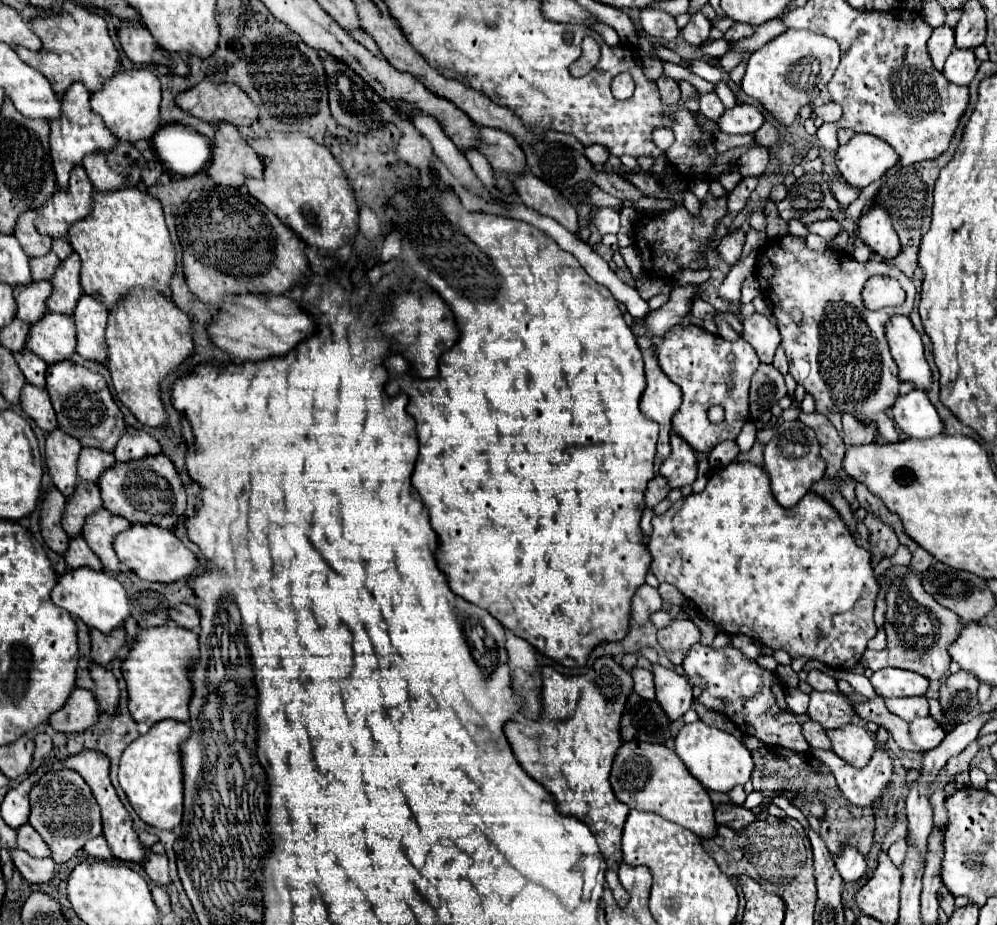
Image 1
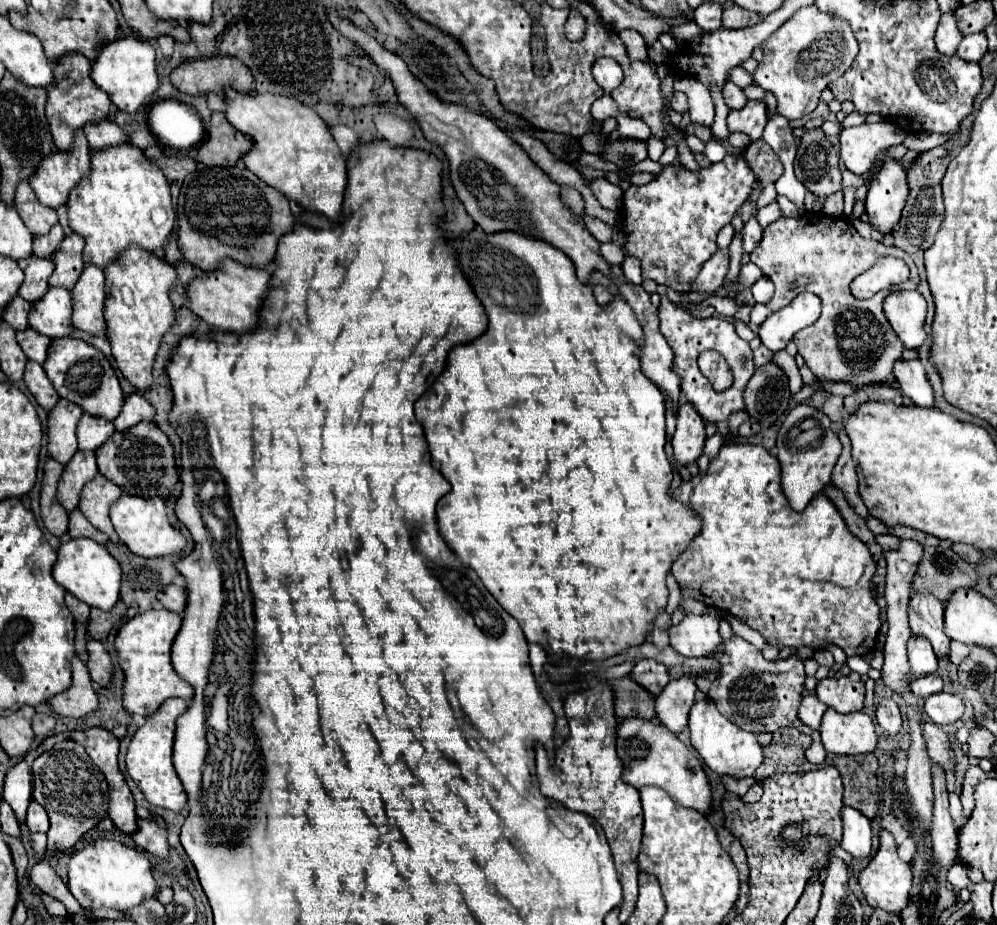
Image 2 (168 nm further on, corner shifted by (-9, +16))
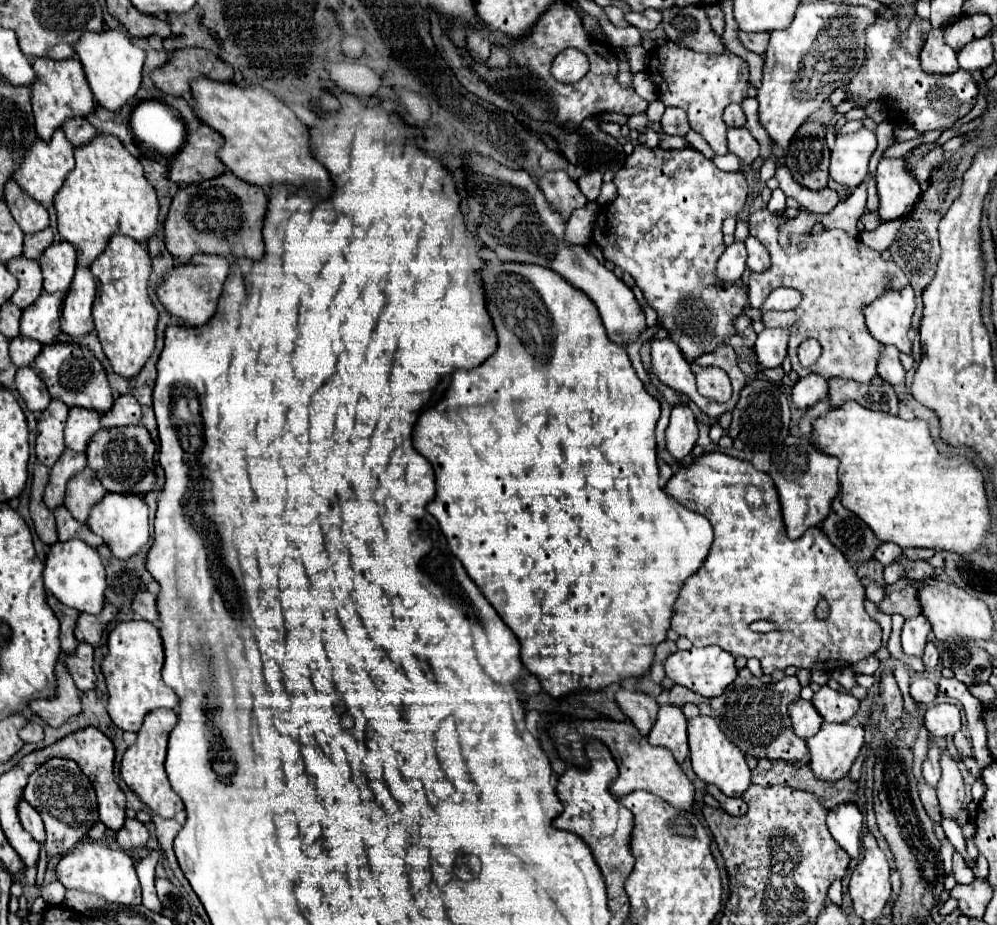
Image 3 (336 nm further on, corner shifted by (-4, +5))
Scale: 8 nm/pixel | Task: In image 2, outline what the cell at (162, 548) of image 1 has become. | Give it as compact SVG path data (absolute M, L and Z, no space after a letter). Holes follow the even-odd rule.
M123 494L113 506L111 506L111 522L115 526L115 532L119 540L137 556L141 558L155 558L155 556L181 556L187 548L187 538L181 534L179 528L175 528L167 520L165 502L163 498L137 498Z

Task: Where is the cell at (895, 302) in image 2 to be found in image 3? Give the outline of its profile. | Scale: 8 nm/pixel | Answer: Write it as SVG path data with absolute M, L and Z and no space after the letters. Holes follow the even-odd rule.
M910 285L902 291L886 289L864 309L870 335L884 345L894 345L900 353L910 353L912 343L908 339L908 331L914 305L914 291Z

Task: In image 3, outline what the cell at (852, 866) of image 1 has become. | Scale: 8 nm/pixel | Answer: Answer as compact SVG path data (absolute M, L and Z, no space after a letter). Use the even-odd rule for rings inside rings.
M842 803L828 811L826 825L838 845L852 857L860 855L860 831L862 831L862 811L856 803Z

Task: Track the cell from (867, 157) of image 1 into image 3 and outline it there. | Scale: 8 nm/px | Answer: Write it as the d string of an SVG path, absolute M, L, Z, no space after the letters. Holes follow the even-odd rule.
M860 129L856 133L838 133L836 145L830 155L830 177L854 189L868 175L868 161L876 151L876 135L870 129Z

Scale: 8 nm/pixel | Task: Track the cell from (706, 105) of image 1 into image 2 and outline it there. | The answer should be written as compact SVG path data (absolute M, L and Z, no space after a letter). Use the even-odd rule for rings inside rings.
M727 82L723 86L723 98L729 108L743 108L747 102L747 98L743 96L743 90L739 86L735 86L733 82Z

